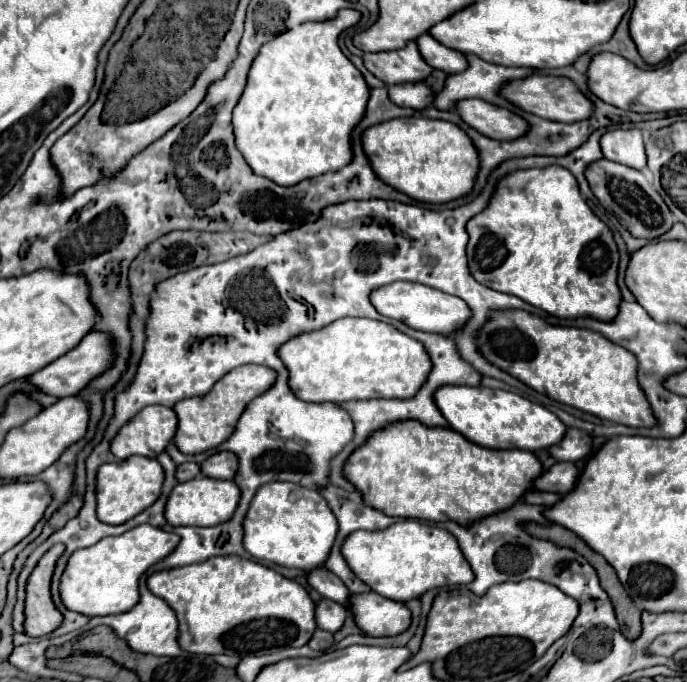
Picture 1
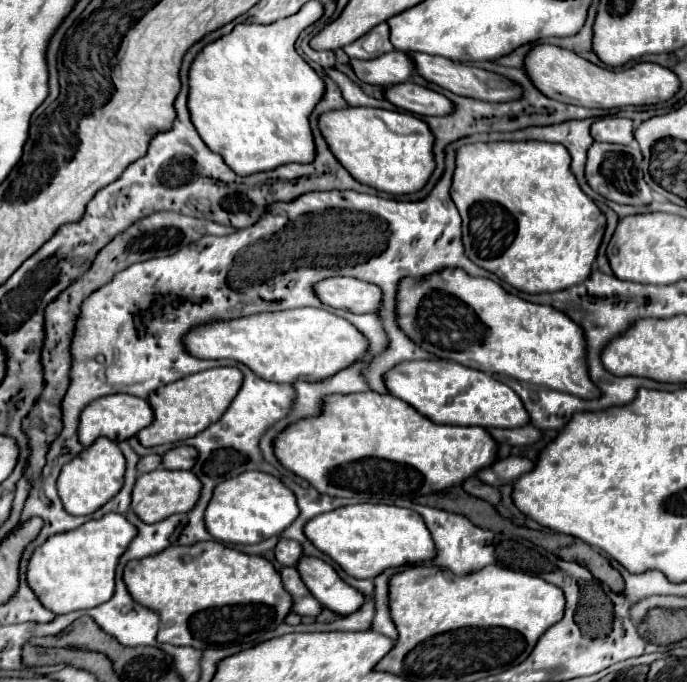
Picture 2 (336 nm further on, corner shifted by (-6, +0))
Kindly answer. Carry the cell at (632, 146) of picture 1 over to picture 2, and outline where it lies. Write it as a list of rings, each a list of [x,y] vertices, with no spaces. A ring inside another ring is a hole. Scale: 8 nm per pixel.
[[[602,117],[592,123],[594,141],[606,143],[632,143],[634,141],[634,123],[622,117]]]

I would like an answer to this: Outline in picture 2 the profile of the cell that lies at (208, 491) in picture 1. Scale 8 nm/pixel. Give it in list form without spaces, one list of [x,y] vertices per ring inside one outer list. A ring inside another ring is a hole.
[[[154,469],[150,473],[142,473],[136,477],[136,485],[132,489],[132,501],[130,509],[144,521],[144,523],[154,523],[162,521],[174,513],[186,513],[190,505],[198,499],[198,489],[200,489],[198,477],[194,477],[192,471],[168,471],[168,469]]]

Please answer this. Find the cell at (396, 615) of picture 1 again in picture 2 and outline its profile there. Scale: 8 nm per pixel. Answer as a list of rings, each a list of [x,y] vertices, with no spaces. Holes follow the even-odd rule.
[[[302,555],[296,563],[296,569],[308,591],[318,599],[322,607],[338,615],[350,615],[364,603],[364,595],[346,585],[326,561]]]

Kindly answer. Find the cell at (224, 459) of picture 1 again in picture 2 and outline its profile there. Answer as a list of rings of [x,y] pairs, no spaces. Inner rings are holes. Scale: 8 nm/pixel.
[[[190,445],[172,447],[162,455],[162,467],[164,469],[192,469],[194,457],[198,457],[198,451]]]

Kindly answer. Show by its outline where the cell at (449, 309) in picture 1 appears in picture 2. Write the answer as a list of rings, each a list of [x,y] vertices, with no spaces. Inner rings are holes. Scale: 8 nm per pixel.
[[[326,277],[314,285],[314,293],[324,305],[350,313],[376,313],[382,301],[376,285],[352,277]]]

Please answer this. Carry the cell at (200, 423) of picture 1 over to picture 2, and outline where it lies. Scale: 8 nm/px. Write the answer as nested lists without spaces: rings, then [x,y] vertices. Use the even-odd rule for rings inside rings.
[[[214,367],[200,373],[192,373],[190,377],[182,377],[174,383],[162,385],[158,391],[152,391],[146,399],[154,413],[154,419],[148,427],[140,429],[140,433],[136,435],[138,441],[144,447],[154,447],[154,445],[178,443],[182,439],[194,437],[210,423],[222,417],[230,401],[236,397],[240,385],[242,385],[242,373],[236,367]]]

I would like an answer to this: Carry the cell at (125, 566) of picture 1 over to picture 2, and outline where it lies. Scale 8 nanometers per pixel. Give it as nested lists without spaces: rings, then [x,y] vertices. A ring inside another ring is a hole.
[[[106,513],[104,517],[90,519],[72,531],[50,535],[34,549],[26,569],[26,583],[38,601],[56,615],[102,605],[114,593],[116,563],[132,539],[134,525],[120,513]]]

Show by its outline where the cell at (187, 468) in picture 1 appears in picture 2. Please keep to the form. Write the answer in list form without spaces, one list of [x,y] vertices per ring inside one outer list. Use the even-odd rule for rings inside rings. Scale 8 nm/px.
[[[146,455],[140,459],[138,463],[138,469],[140,473],[148,473],[148,471],[154,471],[160,467],[160,455]]]

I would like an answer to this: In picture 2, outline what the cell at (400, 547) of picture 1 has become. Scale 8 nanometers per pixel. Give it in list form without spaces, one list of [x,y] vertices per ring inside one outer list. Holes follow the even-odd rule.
[[[358,503],[338,507],[334,511],[312,517],[304,525],[308,541],[324,555],[330,555],[350,577],[372,579],[388,567],[416,565],[434,557],[434,543],[422,517],[416,511],[382,505],[382,503]]]

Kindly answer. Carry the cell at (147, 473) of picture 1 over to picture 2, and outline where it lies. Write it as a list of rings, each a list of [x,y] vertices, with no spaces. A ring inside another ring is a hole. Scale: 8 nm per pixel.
[[[98,437],[90,447],[84,447],[72,461],[68,461],[58,479],[58,495],[62,499],[64,509],[70,515],[88,515],[104,505],[110,497],[118,493],[122,487],[122,471],[126,469],[126,459],[120,453],[118,445],[108,437]]]

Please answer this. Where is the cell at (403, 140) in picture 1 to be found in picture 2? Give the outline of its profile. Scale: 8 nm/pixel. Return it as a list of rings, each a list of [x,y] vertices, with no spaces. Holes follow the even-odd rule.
[[[346,107],[322,113],[318,127],[326,139],[332,155],[344,165],[350,175],[376,191],[390,195],[406,195],[422,189],[432,171],[434,157],[430,153],[430,129],[424,121],[402,111],[374,109],[374,107]]]

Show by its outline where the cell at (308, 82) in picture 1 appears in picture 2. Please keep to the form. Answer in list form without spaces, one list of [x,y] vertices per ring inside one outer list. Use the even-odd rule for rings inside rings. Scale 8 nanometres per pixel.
[[[308,1],[290,17],[270,25],[236,25],[232,33],[208,43],[188,69],[188,111],[192,123],[210,151],[220,153],[224,163],[238,175],[250,175],[276,169],[286,163],[310,163],[314,159],[314,141],[308,115],[324,93],[322,79],[294,51],[294,39],[322,15],[318,1]]]

